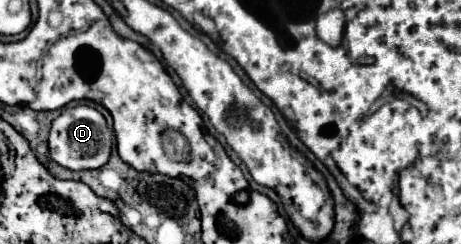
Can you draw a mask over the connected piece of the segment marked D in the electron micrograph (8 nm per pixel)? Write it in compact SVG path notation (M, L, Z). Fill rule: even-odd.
M76 105L76 107L64 109L60 117L52 121L48 143L50 143L50 159L56 161L58 165L72 171L98 169L106 165L110 159L112 131L108 129L106 119L98 109L88 105Z

